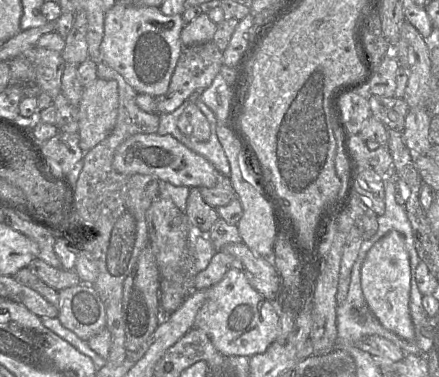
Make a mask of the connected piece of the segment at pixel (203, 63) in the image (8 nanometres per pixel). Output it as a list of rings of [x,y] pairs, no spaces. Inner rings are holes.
[[[212,41],[183,46],[168,90],[155,97],[157,113],[172,113],[194,91],[208,88],[222,65],[222,51]]]

